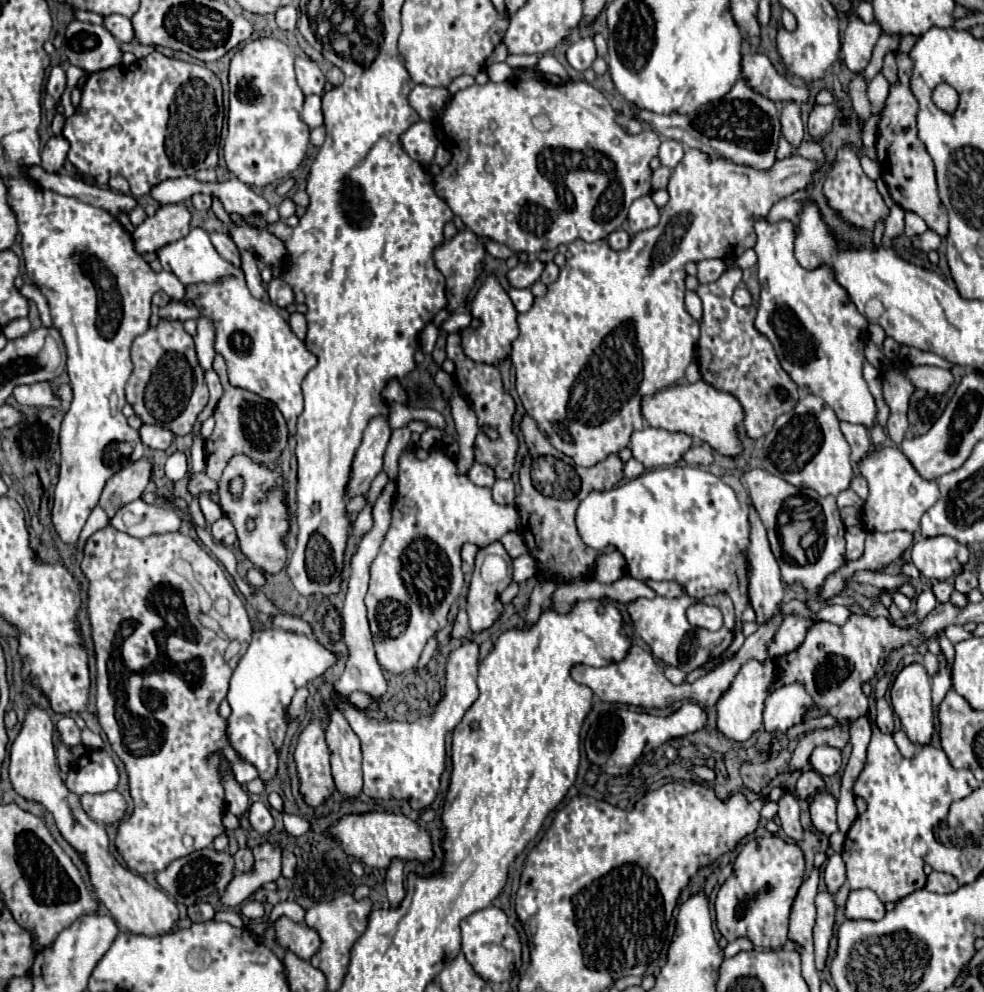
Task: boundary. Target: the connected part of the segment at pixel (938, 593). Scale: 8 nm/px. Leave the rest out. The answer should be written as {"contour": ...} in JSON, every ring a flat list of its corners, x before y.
{"contour":[[934,582,932,592,934,592,934,596,938,598,938,602,946,604,946,602,950,600,950,594,954,592,954,586,952,586,952,582,938,582,938,584]]}

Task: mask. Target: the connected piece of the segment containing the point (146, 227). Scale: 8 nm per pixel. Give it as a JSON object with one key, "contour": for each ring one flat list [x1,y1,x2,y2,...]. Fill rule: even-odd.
{"contour":[[166,204,156,210,154,216,148,216,132,232,136,252,156,252,162,246,184,238,190,230,190,210,184,204]]}

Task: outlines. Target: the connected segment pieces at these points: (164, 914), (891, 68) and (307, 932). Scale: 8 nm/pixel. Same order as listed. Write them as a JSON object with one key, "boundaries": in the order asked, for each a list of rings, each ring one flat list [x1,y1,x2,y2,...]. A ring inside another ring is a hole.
{"boundaries":[[[32,706,32,710,26,714,22,730,12,744,10,780,14,790,22,798,30,802,38,802,46,812,52,814,64,840,76,852,82,854,88,866,88,874,90,874,90,882,92,882,96,898,110,910,110,914,116,918,120,928,126,928,128,932,134,932,134,934,146,934,146,936,166,934,174,928,174,922,178,920,176,902,168,898,168,894,164,894,160,888,148,884,142,876,130,872,116,860,116,856,110,852,110,838,104,826,90,820,88,814,84,814,80,806,80,798,64,786,58,772,58,762,56,762,54,724,50,716,38,706]],[[888,52,884,56,884,66,882,66,882,74,886,76,886,80,890,84,896,82,896,60,894,60,894,52]],[[280,918,276,922,278,942,298,954,302,960,310,960,320,948,320,936,316,930,308,926,300,926,288,918]]]}

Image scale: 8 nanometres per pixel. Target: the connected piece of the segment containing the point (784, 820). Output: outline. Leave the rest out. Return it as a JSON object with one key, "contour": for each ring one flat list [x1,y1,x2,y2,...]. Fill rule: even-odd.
{"contour":[[786,792,780,802,778,802,780,810,778,810,778,818,780,818,780,826,786,832,788,838,792,838,794,842,802,842,804,840,804,830,800,826,800,808,798,808,798,800]]}

